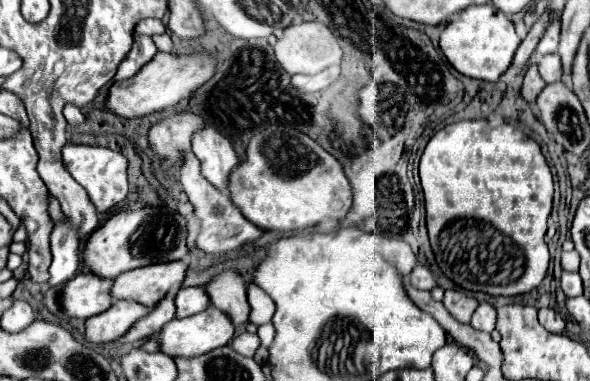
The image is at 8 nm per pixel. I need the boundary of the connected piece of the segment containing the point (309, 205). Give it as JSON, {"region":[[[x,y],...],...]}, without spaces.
{"region":[[[272,124],[252,136],[246,160],[230,176],[230,196],[260,230],[304,230],[326,218],[342,220],[352,206],[352,188],[342,164],[304,132]]]}

